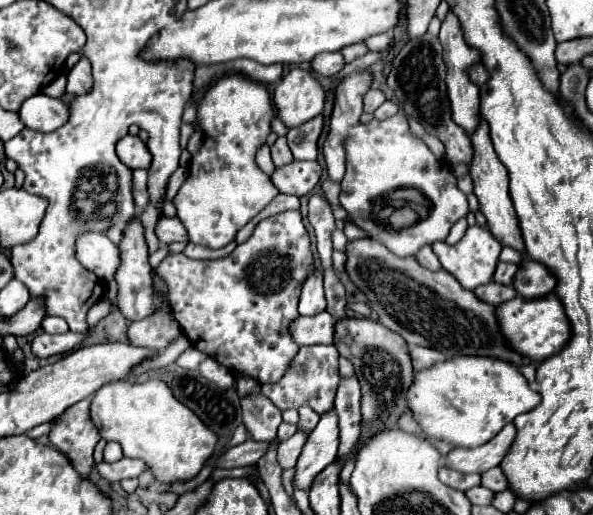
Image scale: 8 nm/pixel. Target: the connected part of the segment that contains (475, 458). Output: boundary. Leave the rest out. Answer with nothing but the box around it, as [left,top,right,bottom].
[445,424,515,474]

